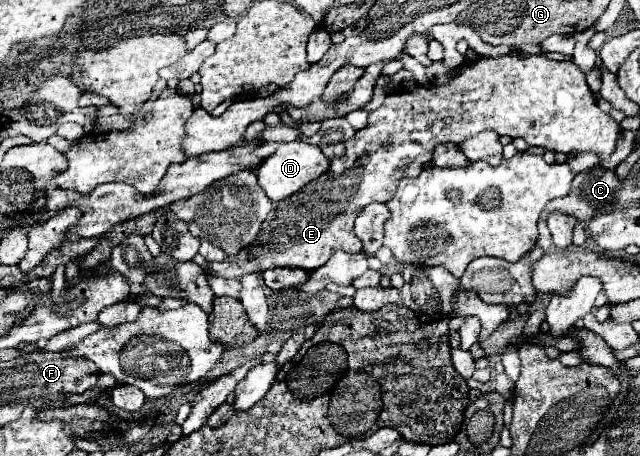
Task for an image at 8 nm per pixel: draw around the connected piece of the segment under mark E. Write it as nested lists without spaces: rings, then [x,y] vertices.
[[[545,56],[481,58],[473,64],[459,66],[455,76],[443,86],[417,84],[415,94],[407,90],[389,94],[381,108],[369,112],[369,124],[347,140],[345,154],[341,158],[331,159],[331,166],[325,174],[301,188],[297,194],[281,200],[279,206],[267,214],[253,246],[243,248],[243,252],[227,258],[225,262],[211,262],[207,272],[227,280],[241,280],[245,274],[261,274],[279,266],[315,270],[323,266],[337,250],[361,252],[361,240],[353,232],[353,220],[357,214],[371,202],[389,202],[401,176],[419,176],[421,168],[431,162],[433,148],[439,142],[461,144],[483,130],[495,130],[499,136],[519,136],[531,146],[541,146],[553,152],[595,152],[601,162],[609,160],[621,136],[621,126],[607,112],[599,110],[597,98],[587,86],[583,72],[573,62],[559,62]]]

